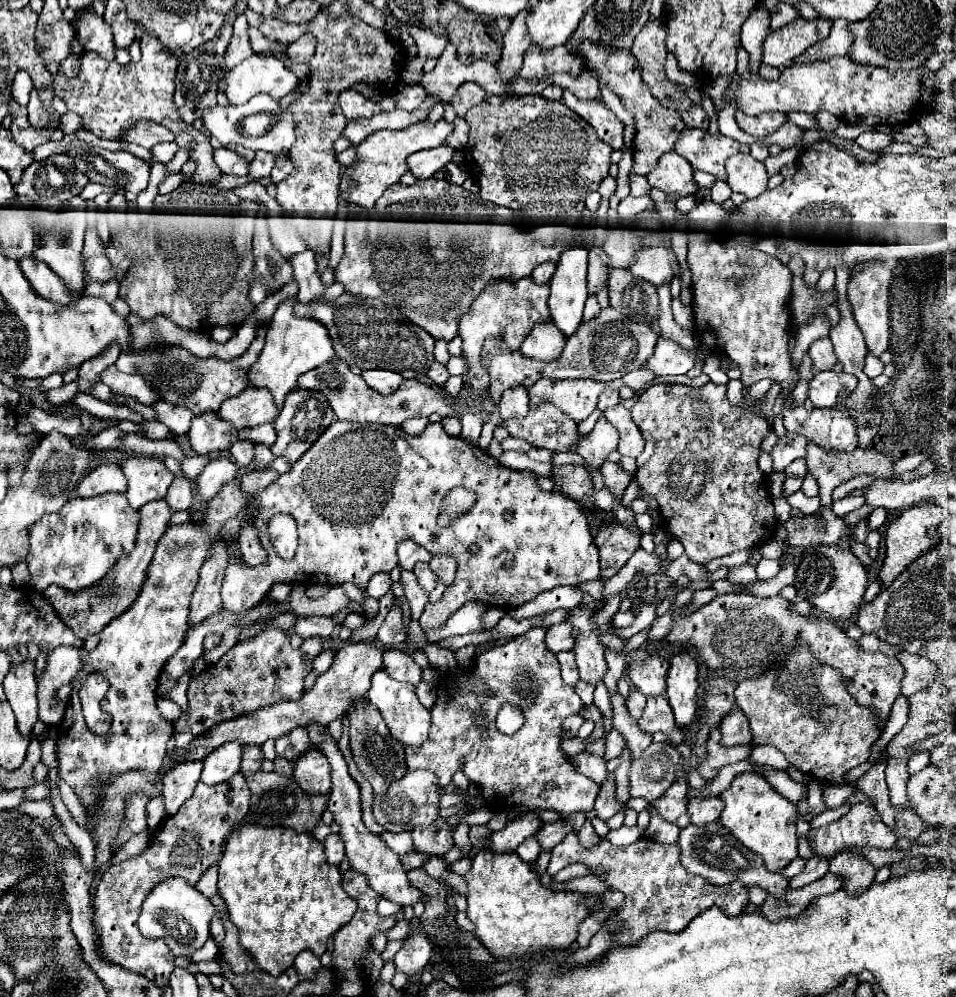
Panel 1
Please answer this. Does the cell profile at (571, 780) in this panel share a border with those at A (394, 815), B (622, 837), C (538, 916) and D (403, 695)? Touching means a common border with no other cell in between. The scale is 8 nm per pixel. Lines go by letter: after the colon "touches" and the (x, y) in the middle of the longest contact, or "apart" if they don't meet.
A: touches (432, 772)
B: apart
C: apart
D: touches (427, 734)

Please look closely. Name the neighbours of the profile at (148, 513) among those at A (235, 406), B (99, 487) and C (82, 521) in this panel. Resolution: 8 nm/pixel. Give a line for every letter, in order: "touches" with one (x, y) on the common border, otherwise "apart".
A: apart
B: apart
C: touches (107, 572)

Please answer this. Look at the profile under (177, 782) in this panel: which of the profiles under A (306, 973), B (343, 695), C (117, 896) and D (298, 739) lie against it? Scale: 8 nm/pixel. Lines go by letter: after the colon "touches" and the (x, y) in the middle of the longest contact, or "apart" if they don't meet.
A: apart
B: touches (186, 761)
C: touches (185, 800)
D: apart

